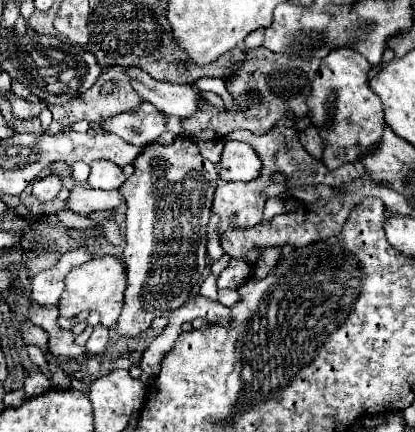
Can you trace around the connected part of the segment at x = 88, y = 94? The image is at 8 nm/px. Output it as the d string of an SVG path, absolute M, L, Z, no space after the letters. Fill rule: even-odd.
M113 65L111 69L107 69L107 71L103 73L103 81L101 81L101 83L97 81L97 83L95 83L89 91L85 91L83 95L71 99L71 101L65 103L65 105L47 105L47 107L51 109L51 113L53 113L53 121L51 121L51 125L49 125L49 131L51 131L51 133L59 133L59 131L63 131L67 125L71 125L71 123L75 123L75 121L83 121L83 119L89 121L91 125L95 125L97 121L107 119L107 117L113 117L113 115L119 115L119 113L123 113L123 111L135 111L135 109L139 107L139 103L141 103L141 99L139 99L139 95L131 89L129 77L127 77L125 69L123 69L121 65ZM107 81L113 83L113 89L111 89L111 93L103 95L103 93L101 93L101 85L107 83Z

